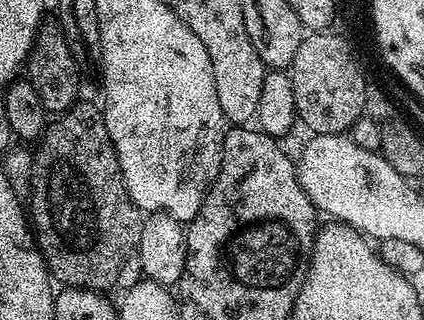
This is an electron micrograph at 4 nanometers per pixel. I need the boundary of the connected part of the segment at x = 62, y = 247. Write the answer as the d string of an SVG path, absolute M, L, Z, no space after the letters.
M77 101L75 106L53 117L36 147L41 146L35 147L32 155L30 220L34 225L34 237L40 255L48 265L49 275L57 283L64 282L60 284L77 290L108 292L108 289L115 287L118 272L126 258L137 253L145 215L128 194L110 132L106 132L101 107L91 106L84 101Z

